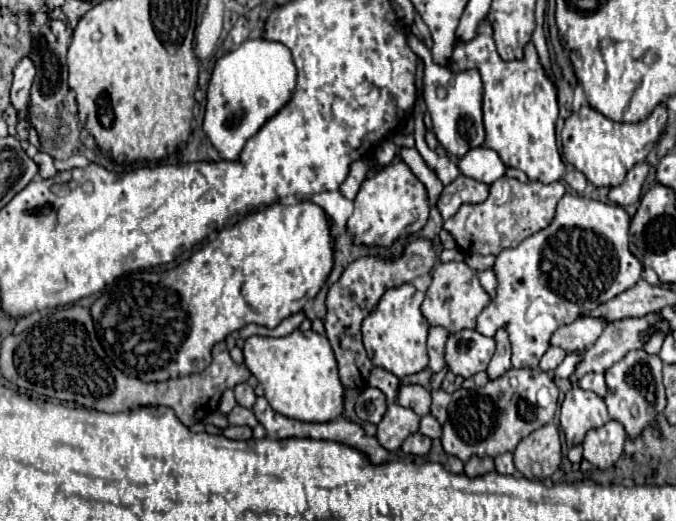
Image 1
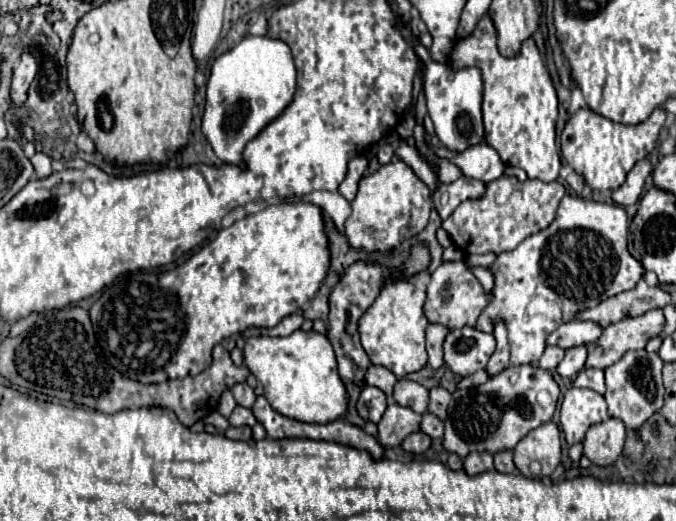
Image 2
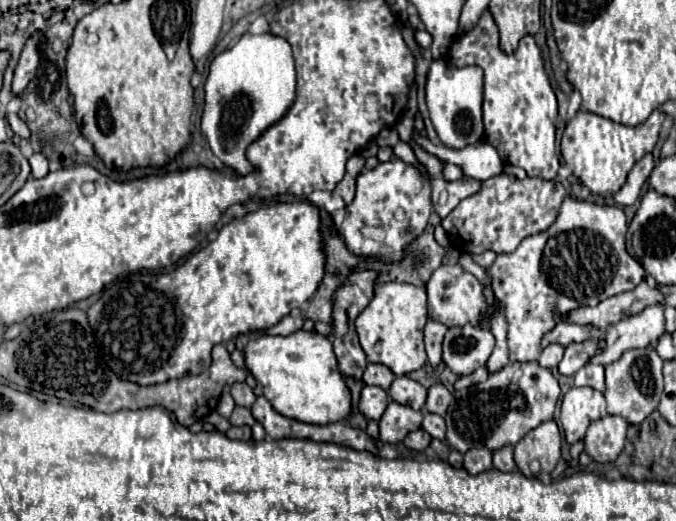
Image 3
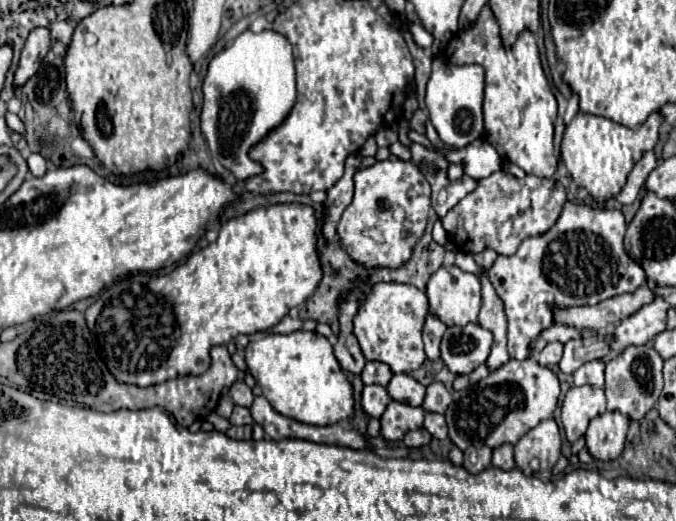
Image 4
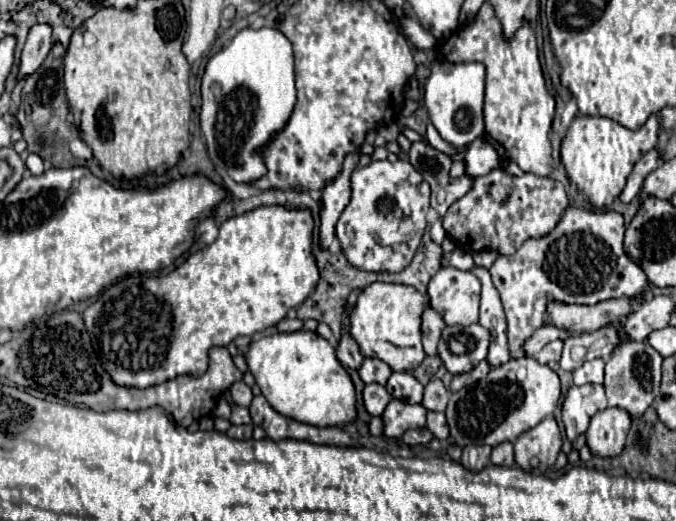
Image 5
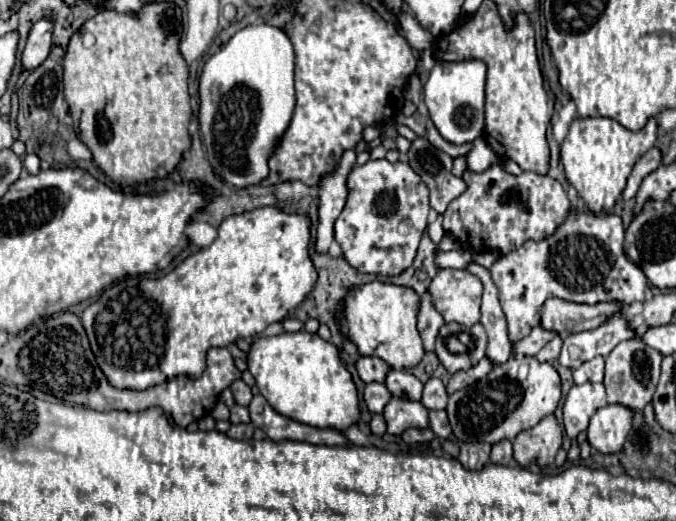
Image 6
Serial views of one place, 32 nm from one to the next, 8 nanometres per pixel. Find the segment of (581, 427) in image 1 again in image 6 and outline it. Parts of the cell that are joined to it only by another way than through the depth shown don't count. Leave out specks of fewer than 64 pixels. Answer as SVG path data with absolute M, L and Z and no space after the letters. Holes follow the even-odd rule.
M588 382L588 384L574 384L564 402L564 428L566 434L574 440L580 432L588 428L590 416L606 406L606 392L602 382Z

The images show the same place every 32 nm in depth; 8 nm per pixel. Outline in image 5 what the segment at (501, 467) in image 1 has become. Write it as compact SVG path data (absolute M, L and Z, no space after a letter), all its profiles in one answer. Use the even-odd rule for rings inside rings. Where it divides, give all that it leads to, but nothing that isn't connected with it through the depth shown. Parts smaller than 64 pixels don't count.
M502 442L498 446L492 448L492 464L496 466L514 466L514 452L512 452L512 444L510 442Z

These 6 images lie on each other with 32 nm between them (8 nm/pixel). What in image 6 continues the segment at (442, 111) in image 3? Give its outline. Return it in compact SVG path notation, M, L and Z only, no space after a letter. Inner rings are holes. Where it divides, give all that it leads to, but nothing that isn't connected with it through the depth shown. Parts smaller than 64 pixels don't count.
M482 60L436 62L424 82L424 102L438 132L452 144L472 142L484 132L484 84L486 64Z

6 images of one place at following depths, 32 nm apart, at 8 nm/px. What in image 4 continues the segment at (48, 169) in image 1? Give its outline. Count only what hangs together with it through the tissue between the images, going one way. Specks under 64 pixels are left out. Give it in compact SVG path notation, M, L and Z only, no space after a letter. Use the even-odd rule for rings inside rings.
M30 154L30 158L26 162L28 162L28 168L30 168L30 172L34 176L44 176L44 172L46 172L46 160L40 154Z

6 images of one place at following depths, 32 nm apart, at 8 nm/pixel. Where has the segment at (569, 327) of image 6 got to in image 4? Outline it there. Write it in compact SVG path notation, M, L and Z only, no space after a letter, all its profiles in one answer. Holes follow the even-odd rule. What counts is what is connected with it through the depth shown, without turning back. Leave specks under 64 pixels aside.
M648 286L638 288L634 294L622 294L608 298L596 306L576 306L576 308L552 308L554 324L564 324L590 332L604 332L616 326L620 320L634 314L638 308L654 300L654 292Z

